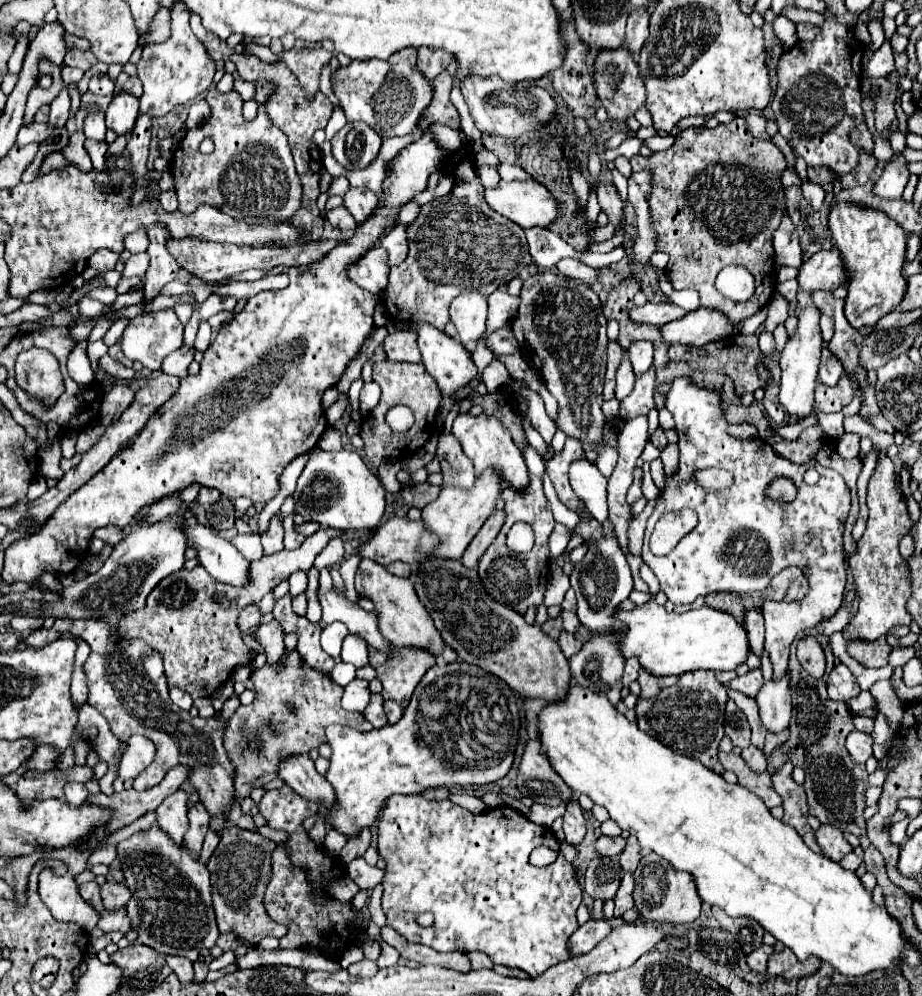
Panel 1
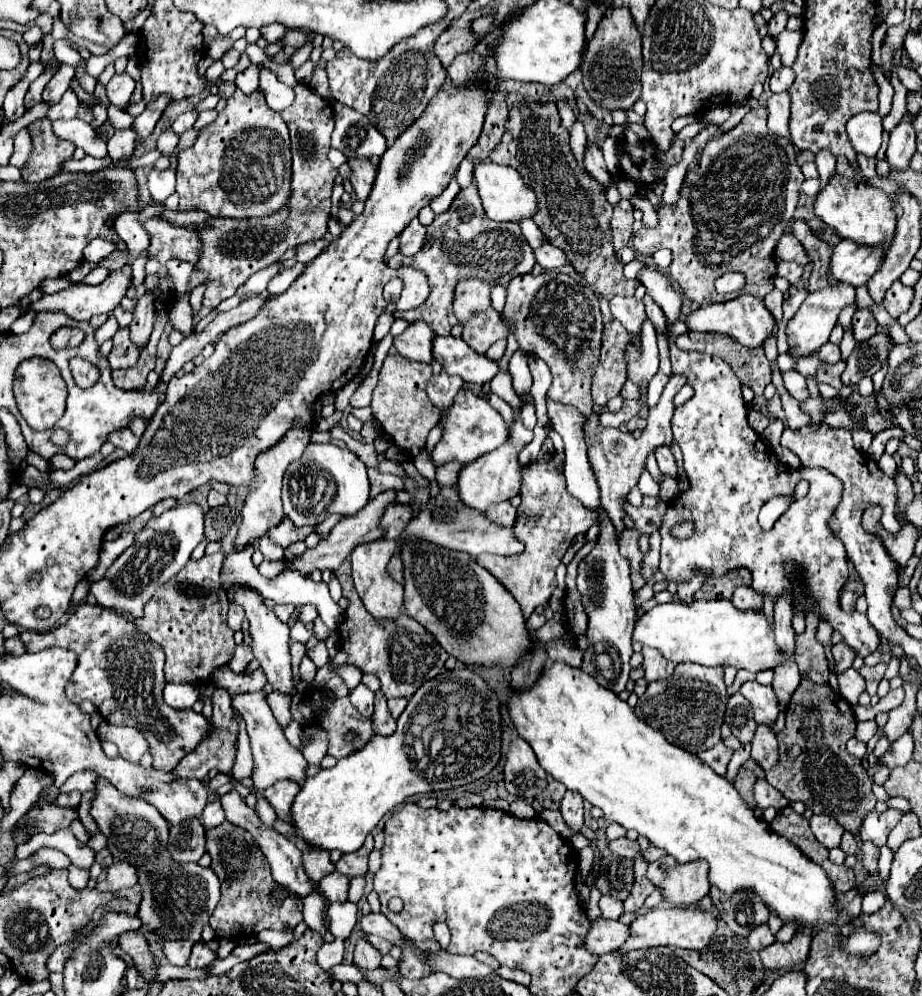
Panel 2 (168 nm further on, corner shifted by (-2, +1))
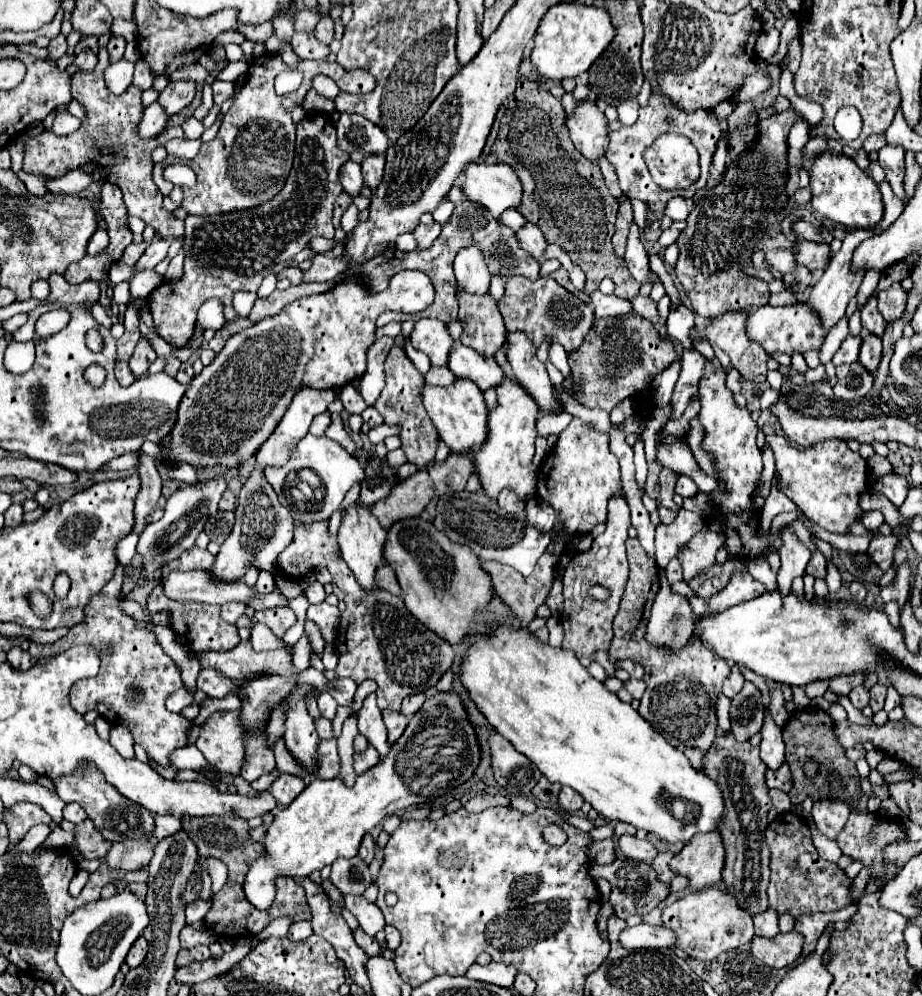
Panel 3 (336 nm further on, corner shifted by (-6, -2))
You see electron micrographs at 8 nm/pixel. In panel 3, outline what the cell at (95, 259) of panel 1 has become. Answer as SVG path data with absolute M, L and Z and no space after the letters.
M97 229L95 235L91 235L91 243L87 243L87 255L97 255L99 251L105 251L109 243L107 231L105 229Z

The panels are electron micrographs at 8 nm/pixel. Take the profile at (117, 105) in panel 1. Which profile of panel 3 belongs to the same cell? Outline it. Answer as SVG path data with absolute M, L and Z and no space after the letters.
M127 59L109 63L109 67L105 69L105 85L115 95L125 93L125 89L131 85L131 79L133 79L133 63L129 63Z

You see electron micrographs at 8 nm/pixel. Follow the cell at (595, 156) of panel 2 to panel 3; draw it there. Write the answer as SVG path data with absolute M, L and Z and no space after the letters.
M579 101L575 111L567 115L567 129L575 149L583 157L597 161L601 155L605 155L609 145L609 127L607 117L599 111L595 101Z

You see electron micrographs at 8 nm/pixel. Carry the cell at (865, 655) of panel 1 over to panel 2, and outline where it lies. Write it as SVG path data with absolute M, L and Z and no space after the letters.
M879 662L879 664L875 664L875 666L865 666L865 664L863 664L863 666L859 668L859 674L865 678L865 682L867 682L867 692L869 692L871 696L875 696L877 686L879 686L879 680L883 678L885 670L887 670L887 664L885 664L885 662Z

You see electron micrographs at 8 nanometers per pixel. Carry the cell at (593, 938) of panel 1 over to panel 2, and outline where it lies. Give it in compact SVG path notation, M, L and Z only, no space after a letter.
M595 918L591 920L591 926L585 936L585 948L597 956L615 952L621 948L621 944L627 940L629 928L617 920L607 920L607 918Z

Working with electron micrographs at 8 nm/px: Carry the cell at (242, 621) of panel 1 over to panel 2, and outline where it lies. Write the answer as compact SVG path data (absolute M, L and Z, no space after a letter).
M231 602L231 604L229 604L229 614L227 614L227 624L229 624L229 628L235 630L235 632L241 630L243 620L245 620L245 612L243 612L243 608Z

